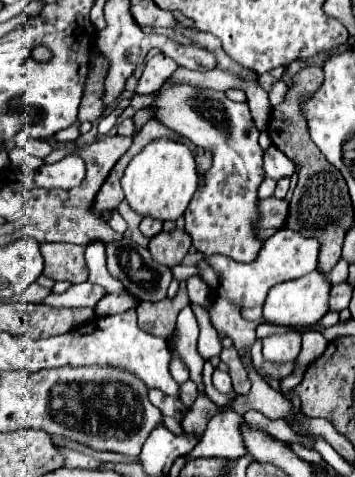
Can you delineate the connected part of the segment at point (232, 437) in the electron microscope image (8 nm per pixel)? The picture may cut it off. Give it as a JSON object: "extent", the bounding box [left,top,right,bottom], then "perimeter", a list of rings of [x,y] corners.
{"extent":[188,411,246,459],"perimeter":[[[224,411],[210,419],[208,429],[200,443],[190,451],[188,459],[192,457],[222,457],[232,459],[246,453],[242,433],[240,433],[242,415],[236,411]]]}

